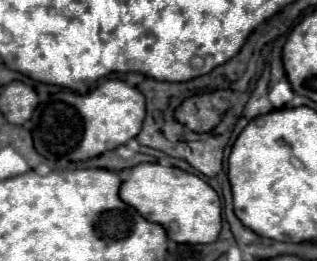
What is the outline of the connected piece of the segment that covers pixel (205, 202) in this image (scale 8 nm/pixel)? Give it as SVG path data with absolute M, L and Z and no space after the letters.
M140 163L122 173L120 199L134 207L144 219L166 229L176 243L212 243L222 229L222 205L218 193L198 175L178 167L164 167L160 163Z

